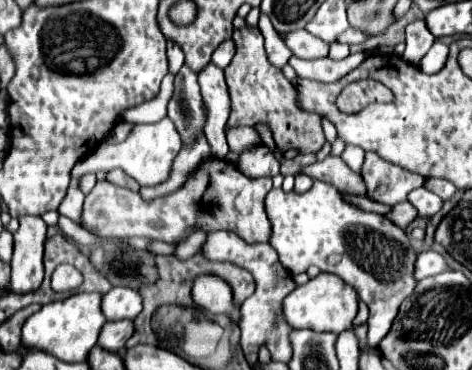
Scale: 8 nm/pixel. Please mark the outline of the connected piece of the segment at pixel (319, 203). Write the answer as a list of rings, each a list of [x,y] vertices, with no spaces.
[[[315,181],[313,187],[303,195],[295,191],[285,193],[283,189],[271,189],[265,199],[265,209],[273,227],[271,245],[279,253],[279,261],[283,263],[283,267],[289,269],[291,275],[297,275],[307,271],[311,265],[317,265],[323,273],[339,275],[343,281],[353,285],[359,299],[365,301],[369,307],[367,343],[377,347],[383,333],[387,333],[387,329],[391,327],[391,321],[395,319],[399,305],[411,295],[411,289],[417,285],[417,281],[411,277],[417,251],[411,245],[407,233],[395,227],[383,215],[353,207],[349,201],[343,199],[343,193],[321,181]]]

